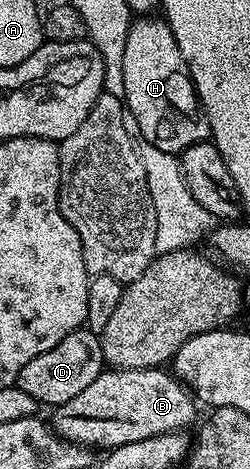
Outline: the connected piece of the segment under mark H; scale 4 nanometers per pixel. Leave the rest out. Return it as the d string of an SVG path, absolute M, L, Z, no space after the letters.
M138 17L130 24L128 41L124 41L124 100L125 110L140 125L141 138L147 139L156 149L164 149L164 153L181 156L192 145L207 142L211 138L210 123L202 112L198 95L194 92L194 82L190 79L190 70L180 53L180 45L176 45L176 37L165 18Z

